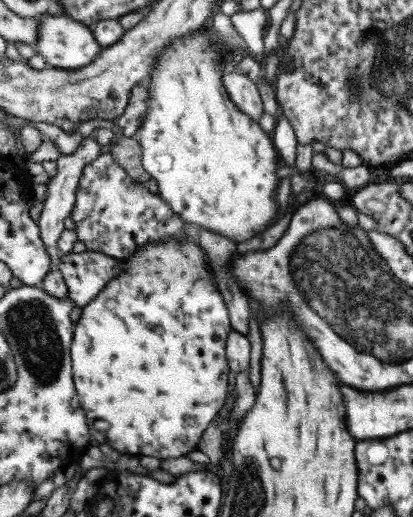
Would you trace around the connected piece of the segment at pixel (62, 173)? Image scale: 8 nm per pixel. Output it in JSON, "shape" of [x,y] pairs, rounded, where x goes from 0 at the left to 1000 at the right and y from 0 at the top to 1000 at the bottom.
{"shape":[[[206,269],[196,275],[184,290],[172,298],[150,298],[136,311],[138,337],[131,342],[121,342],[114,362],[114,385],[107,389],[107,404],[99,412],[99,424],[92,426],[99,439],[99,456],[116,480],[123,493],[123,507],[128,516],[121,518],[119,528],[126,524],[140,524],[140,513],[150,509],[150,489],[143,478],[143,466],[148,462],[150,449],[160,443],[155,439],[155,427],[150,424],[165,424],[177,414],[179,400],[186,398],[186,373],[189,360],[196,352],[196,342],[203,337],[208,323],[225,311],[232,311],[242,300],[254,296],[257,288],[247,284],[235,273]]]}

